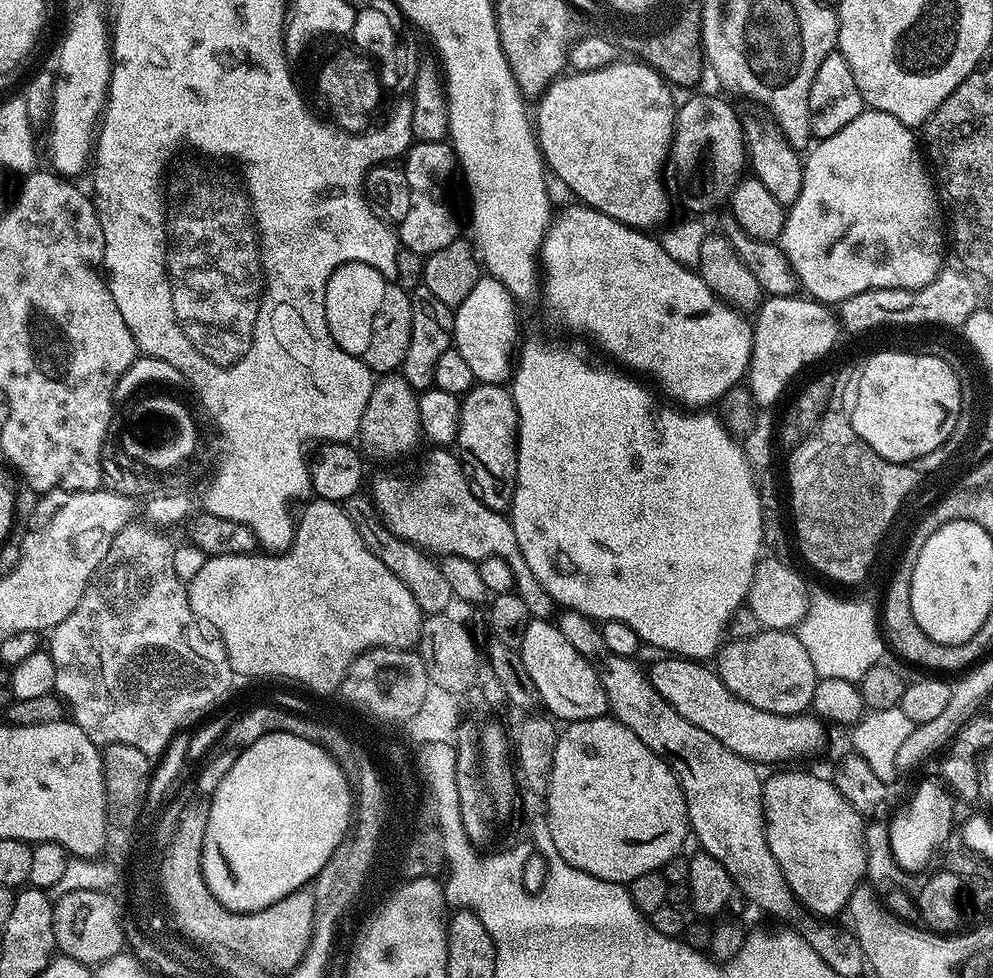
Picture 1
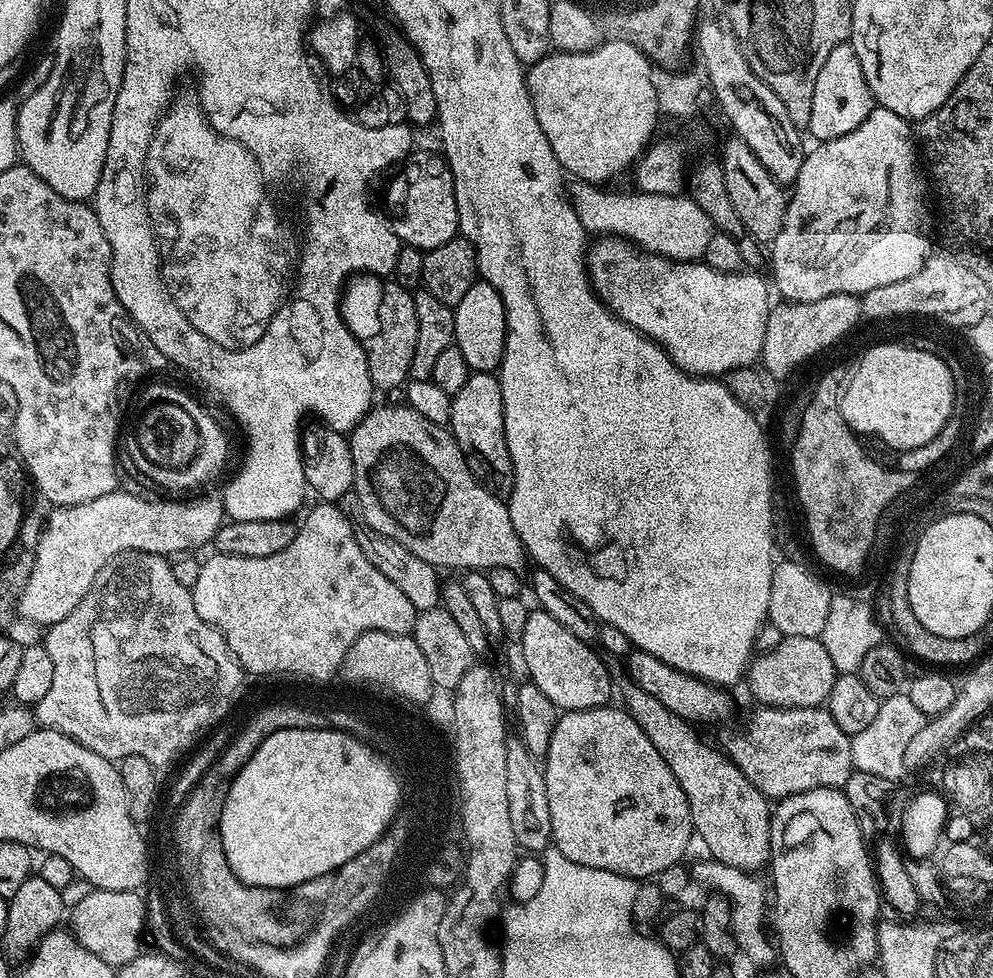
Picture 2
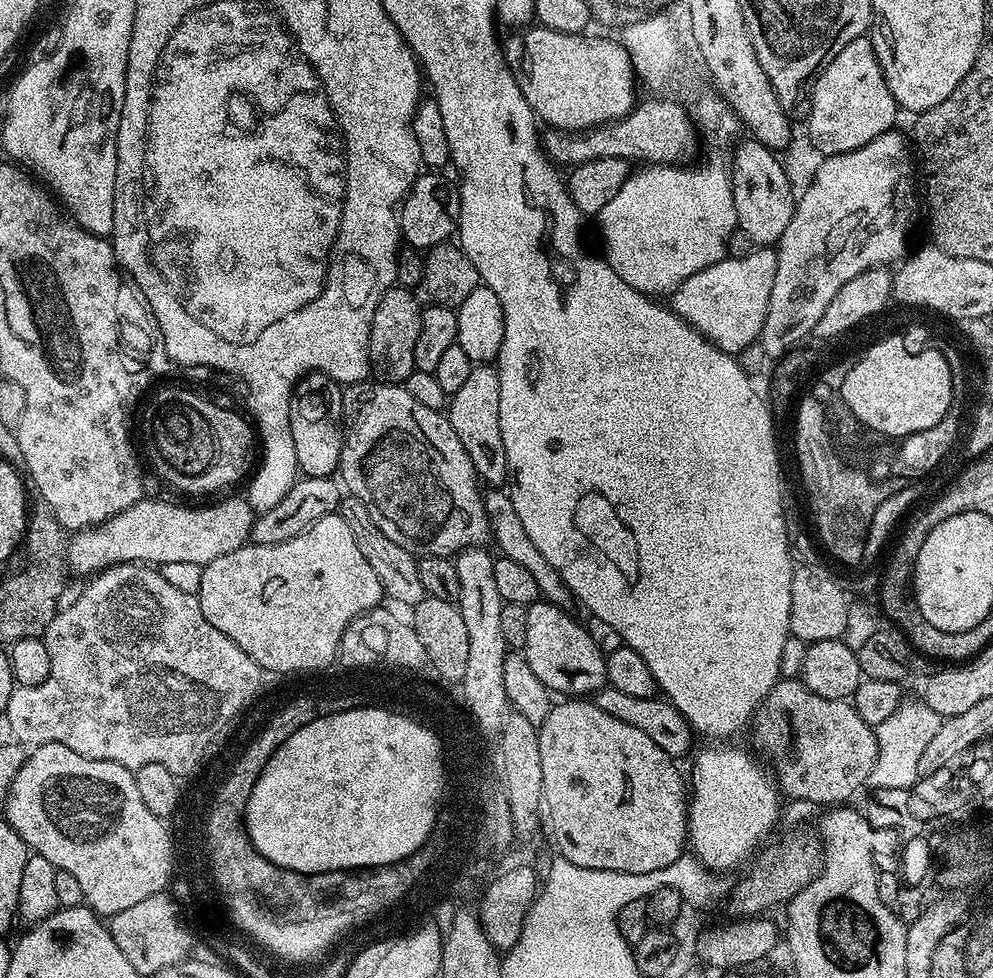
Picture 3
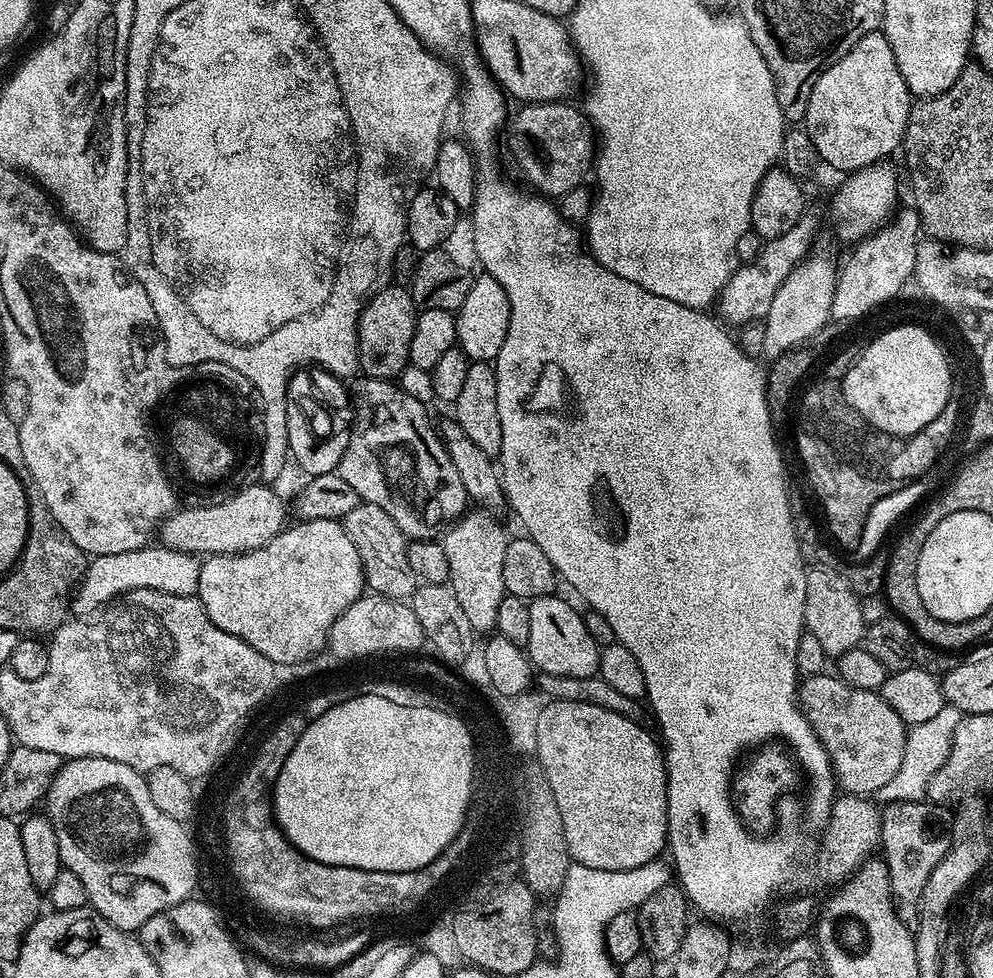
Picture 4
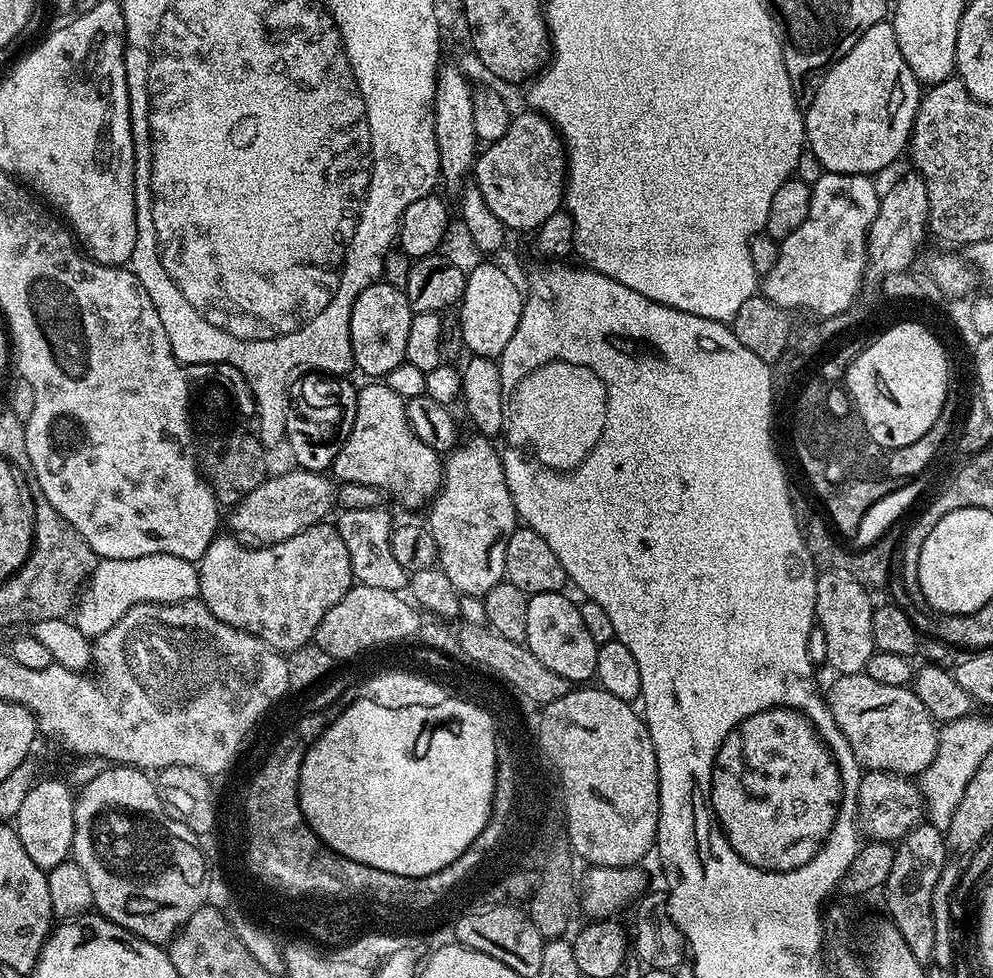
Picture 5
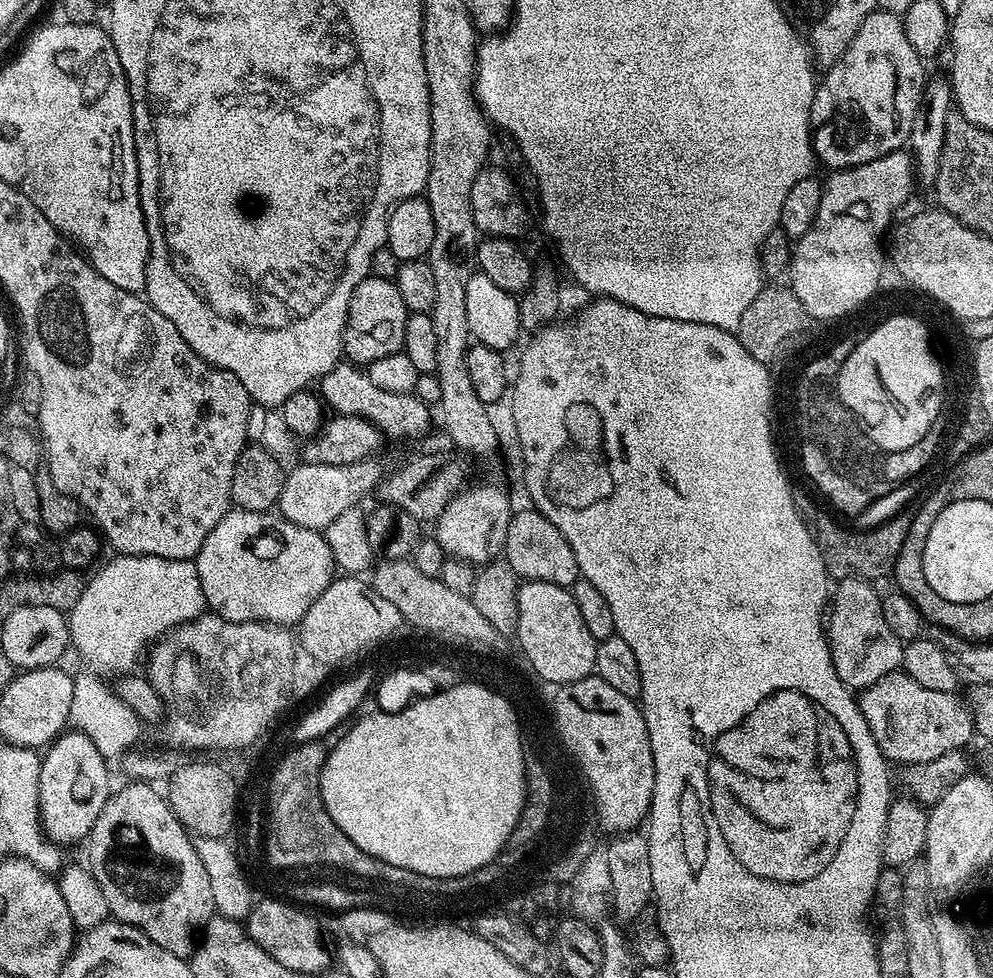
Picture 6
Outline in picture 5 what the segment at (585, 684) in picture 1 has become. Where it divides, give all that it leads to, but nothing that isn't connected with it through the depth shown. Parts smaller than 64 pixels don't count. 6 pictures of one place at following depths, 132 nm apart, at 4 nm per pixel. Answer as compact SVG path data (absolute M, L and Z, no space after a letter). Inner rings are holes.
M564 592L538 594L528 601L526 610L526 646L542 662L562 678L573 682L588 682L596 675L596 649L598 645L582 623L577 601L567 600Z

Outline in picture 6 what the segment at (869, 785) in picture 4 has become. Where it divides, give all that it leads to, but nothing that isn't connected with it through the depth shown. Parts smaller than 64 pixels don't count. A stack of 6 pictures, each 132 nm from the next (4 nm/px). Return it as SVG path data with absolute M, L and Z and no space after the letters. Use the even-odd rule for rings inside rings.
M903 670L882 677L878 682L859 693L858 703L862 718L874 736L885 760L893 765L905 766L932 762L956 749L963 749L968 739L973 739L972 713L959 700L959 695L918 686Z

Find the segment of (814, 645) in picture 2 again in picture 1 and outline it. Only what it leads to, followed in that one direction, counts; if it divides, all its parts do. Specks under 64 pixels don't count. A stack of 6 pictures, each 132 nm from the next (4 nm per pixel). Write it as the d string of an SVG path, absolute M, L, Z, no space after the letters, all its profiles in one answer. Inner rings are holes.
M778 628L758 631L751 639L729 639L714 657L714 671L720 676L720 681L726 686L726 690L742 698L742 702L750 702L750 706L758 706L758 710L766 710L770 714L783 716L798 716L811 709L818 679L799 635L795 631Z

